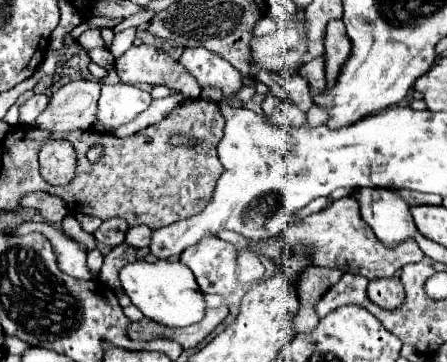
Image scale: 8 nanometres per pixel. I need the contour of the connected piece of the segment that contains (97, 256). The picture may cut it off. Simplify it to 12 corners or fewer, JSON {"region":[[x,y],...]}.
{"region":[[100,250],[88,252],[88,268],[94,278],[102,268]]}

